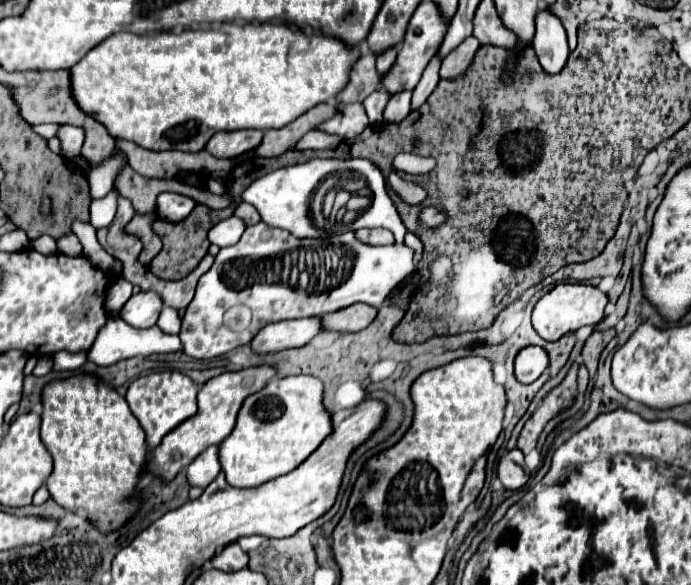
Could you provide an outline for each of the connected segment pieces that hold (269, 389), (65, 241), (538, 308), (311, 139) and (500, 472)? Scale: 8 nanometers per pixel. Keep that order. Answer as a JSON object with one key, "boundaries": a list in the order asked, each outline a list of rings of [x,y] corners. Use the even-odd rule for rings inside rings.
{"boundaries":[[[[315,376],[273,378],[261,392],[249,396],[237,416],[233,432],[219,444],[219,462],[227,482],[235,488],[255,488],[277,476],[289,474],[331,434],[331,412],[323,404],[323,382]]],[[[63,236],[57,240],[57,250],[61,254],[67,254],[67,256],[81,256],[83,254],[83,248],[81,248],[81,242],[77,236]]],[[[557,284],[551,292],[547,292],[545,296],[539,298],[539,302],[533,308],[533,328],[535,332],[549,342],[559,340],[561,336],[565,336],[567,332],[575,332],[581,326],[589,326],[589,324],[597,324],[603,320],[605,316],[605,306],[607,306],[607,296],[597,290],[595,286],[587,286],[587,284]]],[[[307,132],[307,136],[303,136],[299,140],[299,144],[295,144],[295,150],[311,150],[311,148],[331,148],[333,144],[339,144],[339,136],[329,136],[329,134],[323,134],[323,132]]],[[[511,450],[507,452],[499,466],[497,466],[497,478],[501,480],[501,484],[507,490],[519,490],[527,480],[527,472],[525,472],[525,462],[523,462],[523,452],[521,450]]]]}

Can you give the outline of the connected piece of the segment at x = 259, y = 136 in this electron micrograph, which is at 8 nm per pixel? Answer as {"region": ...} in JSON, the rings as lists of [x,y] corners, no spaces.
{"region":[[[239,130],[239,132],[219,132],[215,134],[209,144],[207,152],[211,152],[215,158],[235,158],[243,152],[255,150],[263,140],[263,132],[255,130]]]}

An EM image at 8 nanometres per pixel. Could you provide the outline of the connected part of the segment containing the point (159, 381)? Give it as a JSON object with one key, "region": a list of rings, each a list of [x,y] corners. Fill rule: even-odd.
{"region":[[[155,372],[133,380],[125,400],[147,434],[147,448],[153,450],[161,444],[165,434],[169,434],[173,428],[197,412],[197,386],[189,376],[181,372]]]}

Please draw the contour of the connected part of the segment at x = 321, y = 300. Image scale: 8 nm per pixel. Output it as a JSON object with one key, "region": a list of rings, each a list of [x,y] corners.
{"region":[[[263,222],[247,226],[241,240],[235,246],[219,250],[211,270],[199,278],[195,298],[185,310],[179,334],[183,342],[183,352],[197,360],[209,360],[237,346],[249,344],[255,338],[255,334],[271,322],[321,316],[327,312],[337,312],[339,308],[347,308],[355,302],[365,302],[377,308],[387,300],[391,288],[395,288],[413,270],[415,262],[411,248],[407,248],[405,244],[391,244],[391,246],[363,244],[361,240],[357,240],[353,230],[321,240],[321,238],[295,238],[287,230],[271,228]]]}

